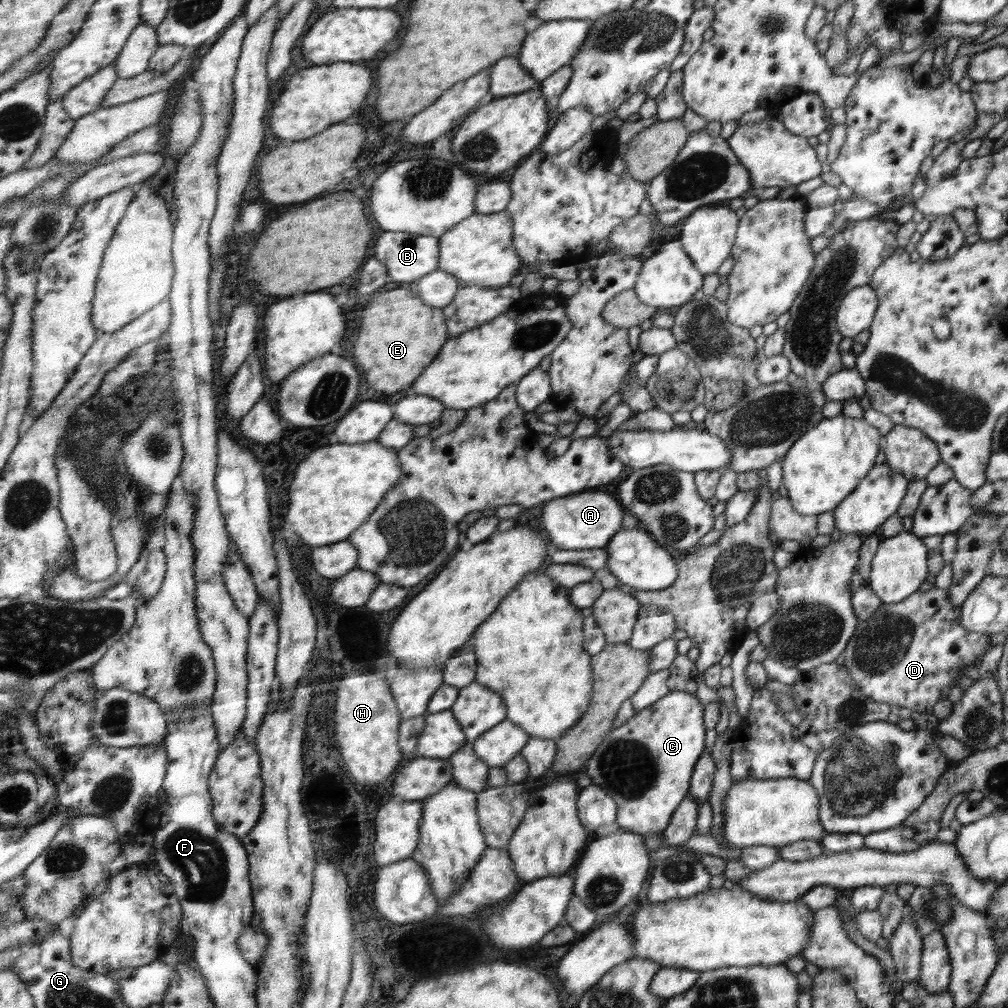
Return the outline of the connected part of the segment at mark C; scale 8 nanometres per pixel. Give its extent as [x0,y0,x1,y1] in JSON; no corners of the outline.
[586,691,706,832]

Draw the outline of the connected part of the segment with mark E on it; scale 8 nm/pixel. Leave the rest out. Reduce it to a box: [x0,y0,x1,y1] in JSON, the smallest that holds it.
[354,288,448,394]

